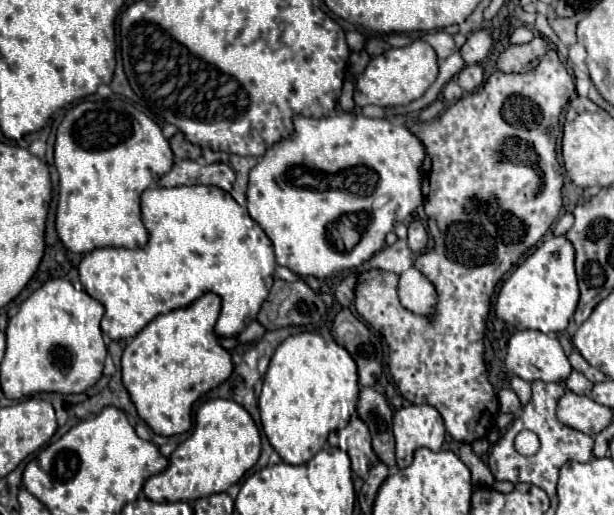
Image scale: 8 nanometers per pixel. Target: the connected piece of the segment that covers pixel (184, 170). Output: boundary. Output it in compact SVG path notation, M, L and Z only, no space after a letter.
M175 161L171 171L159 177L161 187L179 187L179 185L217 185L225 191L231 191L235 173L225 163L199 165L197 161Z

